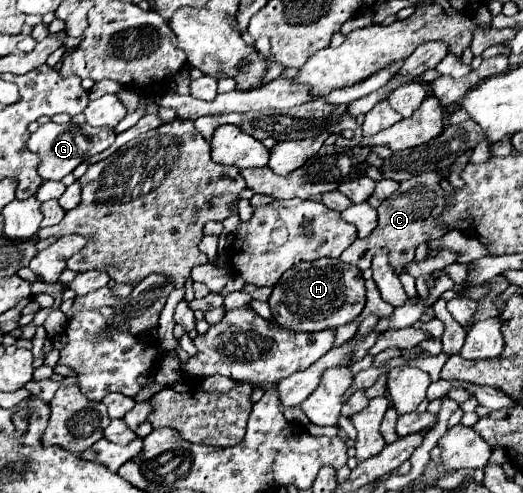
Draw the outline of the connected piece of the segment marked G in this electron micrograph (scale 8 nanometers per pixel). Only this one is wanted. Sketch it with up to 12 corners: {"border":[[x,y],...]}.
{"border":[[47,122],[27,148],[41,158],[39,176],[61,180],[107,150],[107,126]]}

